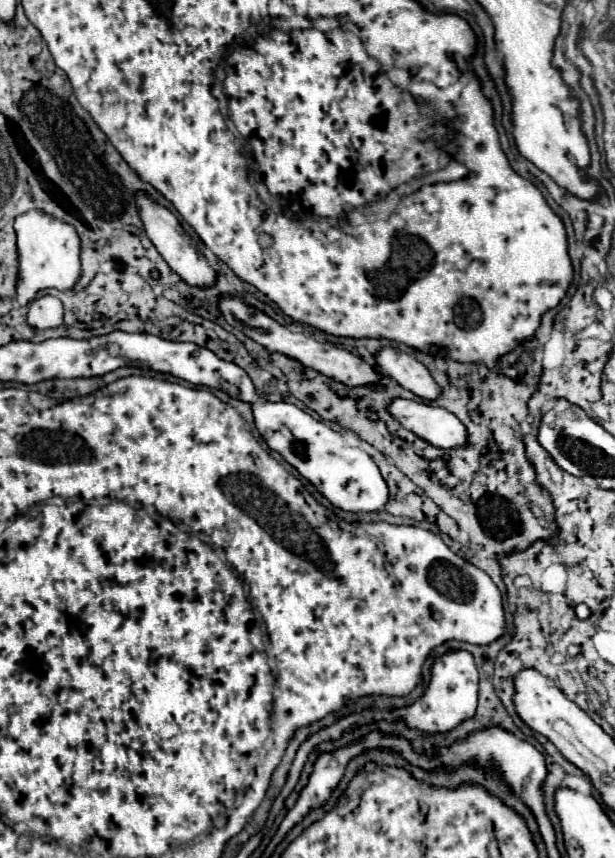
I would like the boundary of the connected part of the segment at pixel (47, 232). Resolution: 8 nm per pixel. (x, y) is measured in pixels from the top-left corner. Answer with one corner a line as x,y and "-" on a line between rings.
30,209
14,219
14,231
18,247
16,301
26,305
32,301
30,293
38,293
40,289
72,290
80,277
80,237
76,229
40,209

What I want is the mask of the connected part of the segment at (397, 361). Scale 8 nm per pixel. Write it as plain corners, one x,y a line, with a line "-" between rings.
394,347
382,349
376,355
376,365
384,375
394,379
398,385
412,391
420,399
434,401
442,393
440,385
432,379
430,371
412,355
402,353
400,349

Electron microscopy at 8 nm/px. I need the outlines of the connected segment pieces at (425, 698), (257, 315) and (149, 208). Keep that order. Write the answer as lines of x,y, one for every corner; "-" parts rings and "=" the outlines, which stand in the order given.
446,651
442,657
438,657
434,663
432,663
432,669
430,669
430,683
428,687
424,689
422,697
416,699
412,705
408,707
400,707
400,709
378,709
378,707
370,707
370,709
364,709
360,713
350,713
338,721
334,721
330,727
324,727
322,731
310,735
302,745
300,749
296,751
296,757
292,761
292,767
288,771
288,779
298,779
300,777
300,771
306,763
306,757
308,753
320,743
320,741
328,741
328,739
336,739
340,737
342,731
348,731
352,729
354,723
366,723
370,719
406,719
406,723
418,731
450,731
454,729
458,723
462,723
464,719
470,719
474,717
476,713
476,703
478,703
478,669
476,669
476,663
474,663
474,657
468,653
468,651
=
222,297
220,299
220,311
224,313
224,319
226,323
230,323
232,327
236,327
238,331
242,331
246,337
254,339
256,343
260,343
262,347
266,347
268,351
278,351
282,355
288,355
292,359
298,359
302,365
310,367
310,369
316,369
318,373
338,381
338,383
344,383
348,387
366,387
366,385
378,385
380,379
384,377
372,363
368,363
366,359
346,351
346,349
340,349
340,347
330,347
330,345
322,345
318,341
314,341
312,337
308,337
306,333
292,333
288,331
286,327
282,327
280,323
276,323
274,319
270,319
268,315
264,315
262,311
246,305
244,301
236,299
236,297
=
142,193
142,195
138,195
138,209
140,209
142,223
144,223
148,239
154,243
154,247
158,249
158,253
164,257
164,261
170,265
170,269
174,273
178,273
192,287
206,289
206,287
216,283
216,271
208,265
206,257
200,255
196,243
190,239
190,235
186,235
186,231
182,229
178,219
166,207
154,203
146,193

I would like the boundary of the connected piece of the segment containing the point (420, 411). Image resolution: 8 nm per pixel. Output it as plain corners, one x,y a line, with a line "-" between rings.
394,399
388,411
398,423
402,423
406,429
410,429
434,447
462,449
468,445
466,427
454,413
442,407
420,401

